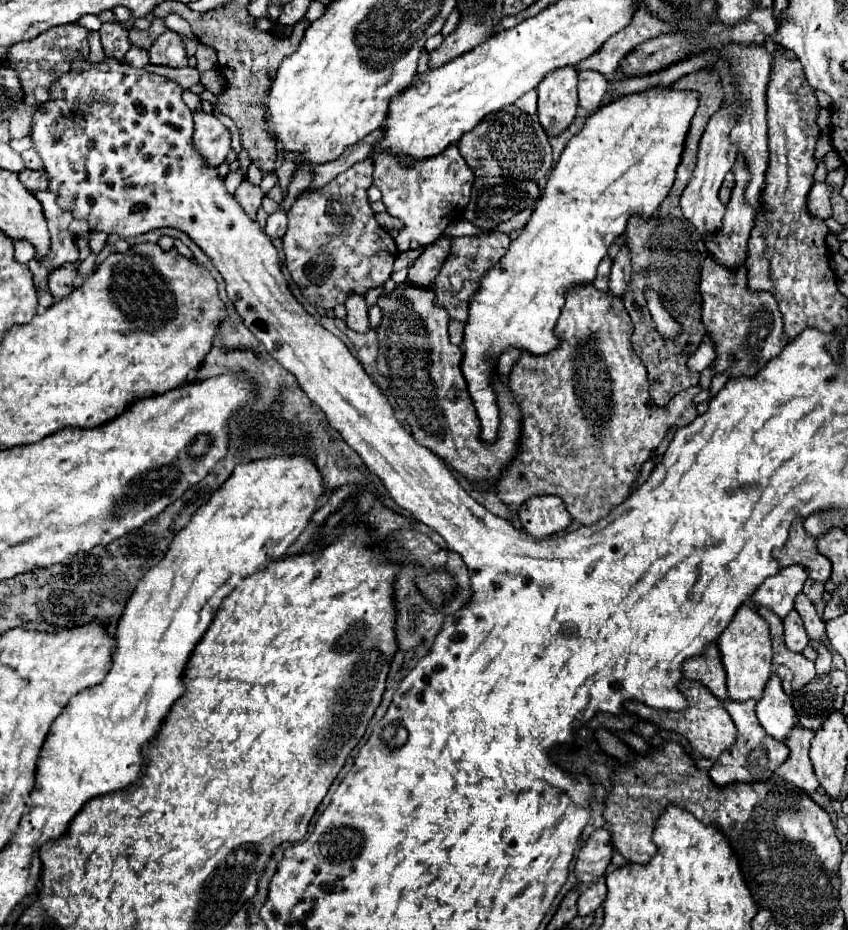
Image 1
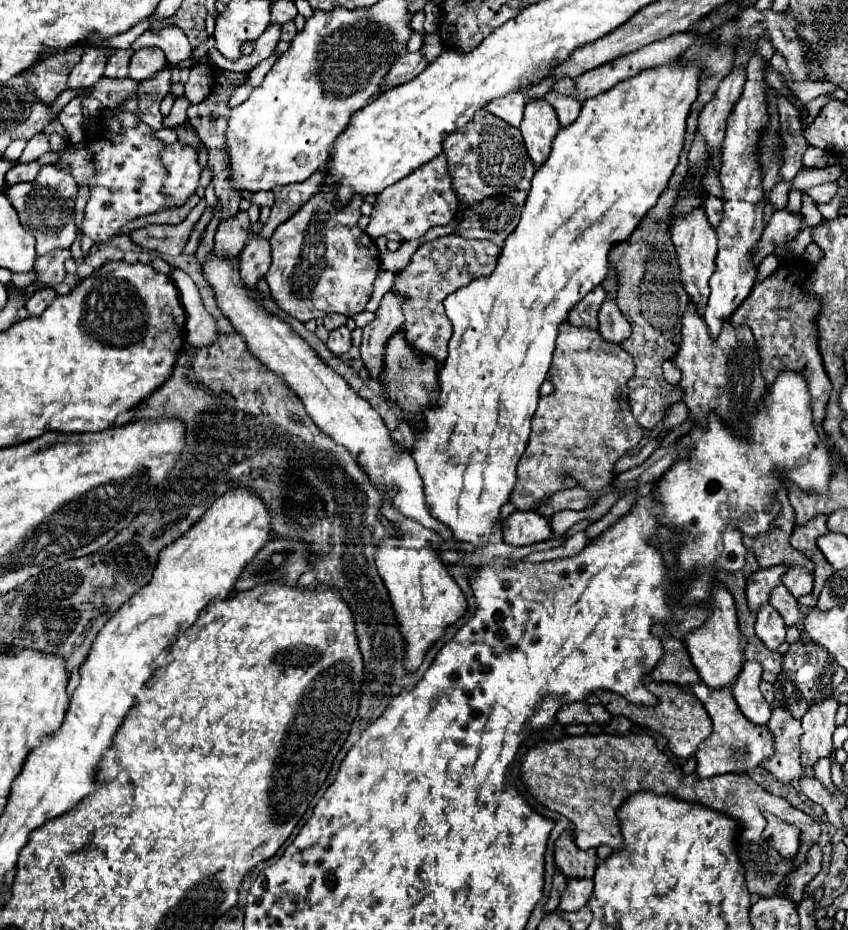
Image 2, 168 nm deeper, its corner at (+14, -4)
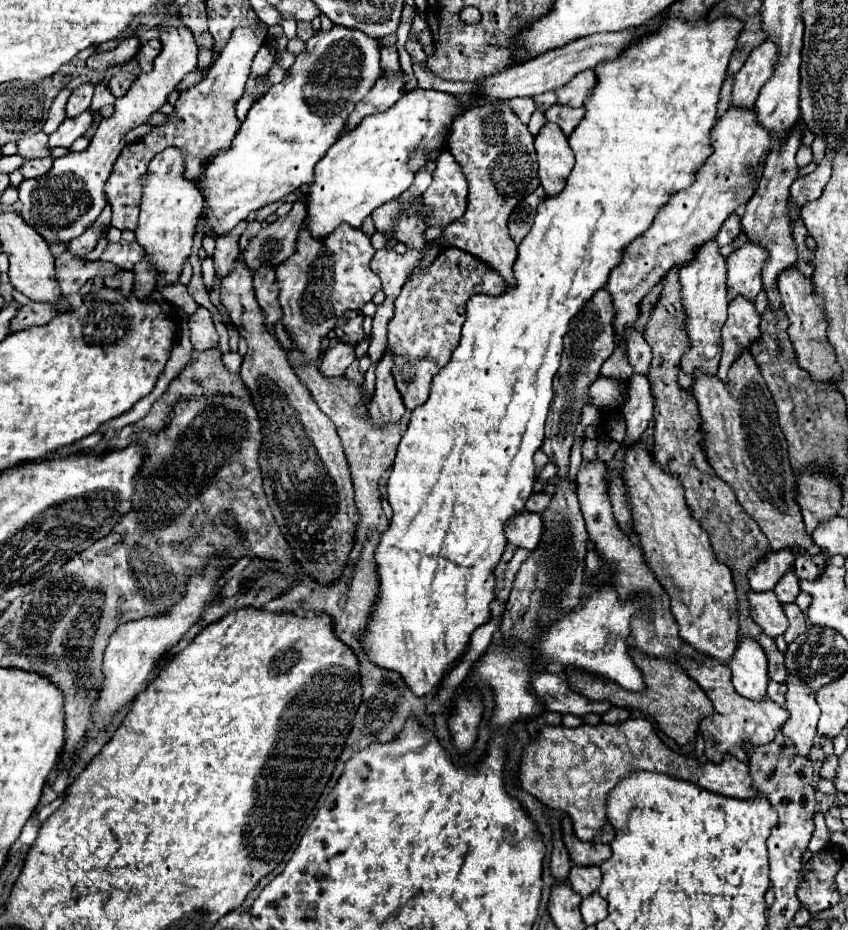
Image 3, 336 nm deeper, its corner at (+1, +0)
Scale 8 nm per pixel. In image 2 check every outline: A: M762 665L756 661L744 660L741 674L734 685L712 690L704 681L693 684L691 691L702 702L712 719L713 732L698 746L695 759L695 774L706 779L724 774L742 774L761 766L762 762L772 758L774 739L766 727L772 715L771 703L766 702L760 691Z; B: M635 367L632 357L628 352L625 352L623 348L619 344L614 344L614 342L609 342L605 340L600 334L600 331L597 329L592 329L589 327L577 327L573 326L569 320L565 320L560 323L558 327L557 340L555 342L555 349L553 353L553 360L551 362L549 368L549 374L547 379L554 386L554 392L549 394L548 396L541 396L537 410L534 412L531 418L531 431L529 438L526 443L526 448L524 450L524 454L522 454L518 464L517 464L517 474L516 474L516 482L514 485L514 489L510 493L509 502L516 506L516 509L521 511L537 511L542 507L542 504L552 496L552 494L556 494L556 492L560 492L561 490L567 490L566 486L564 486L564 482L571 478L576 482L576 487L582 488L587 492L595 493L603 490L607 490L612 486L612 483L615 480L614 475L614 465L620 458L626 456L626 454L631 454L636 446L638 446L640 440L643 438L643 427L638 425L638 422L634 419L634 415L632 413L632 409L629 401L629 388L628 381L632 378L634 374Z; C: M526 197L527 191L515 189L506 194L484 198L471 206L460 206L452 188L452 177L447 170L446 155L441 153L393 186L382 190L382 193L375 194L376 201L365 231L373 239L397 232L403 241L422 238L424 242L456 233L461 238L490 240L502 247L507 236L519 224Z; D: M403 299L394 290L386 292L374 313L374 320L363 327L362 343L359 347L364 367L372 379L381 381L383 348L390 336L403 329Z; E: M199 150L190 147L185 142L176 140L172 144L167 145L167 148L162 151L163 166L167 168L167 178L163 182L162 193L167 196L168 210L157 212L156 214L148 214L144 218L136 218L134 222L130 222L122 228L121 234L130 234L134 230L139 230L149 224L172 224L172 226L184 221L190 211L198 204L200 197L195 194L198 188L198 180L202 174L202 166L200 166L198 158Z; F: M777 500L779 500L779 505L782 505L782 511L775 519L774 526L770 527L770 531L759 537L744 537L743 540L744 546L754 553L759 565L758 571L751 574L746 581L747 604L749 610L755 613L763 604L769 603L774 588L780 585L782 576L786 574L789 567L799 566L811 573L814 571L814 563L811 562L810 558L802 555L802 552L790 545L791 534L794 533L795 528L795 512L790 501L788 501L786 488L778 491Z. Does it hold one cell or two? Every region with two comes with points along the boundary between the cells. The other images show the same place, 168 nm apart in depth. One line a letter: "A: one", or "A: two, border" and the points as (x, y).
A: two, border (730, 688), (733, 700), (739, 709), (754, 724), (765, 726)
B: one
C: two, border (460, 206), (458, 212), (451, 220), (443, 225), (431, 227), (421, 237)
D: one
E: two, border (194, 193), (182, 205), (169, 207)
F: two, border (789, 566), (779, 563), (759, 569)

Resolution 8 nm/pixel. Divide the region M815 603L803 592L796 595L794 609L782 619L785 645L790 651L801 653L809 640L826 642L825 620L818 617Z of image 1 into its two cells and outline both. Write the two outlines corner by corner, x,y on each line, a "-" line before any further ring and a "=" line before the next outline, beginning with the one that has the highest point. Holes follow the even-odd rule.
803,592
796,595
794,609
800,614
804,629
809,640
826,642
825,637
825,620
818,617
815,603
812,603
=
793,609
782,619
785,645
790,651
801,653
809,646
809,639
798,611

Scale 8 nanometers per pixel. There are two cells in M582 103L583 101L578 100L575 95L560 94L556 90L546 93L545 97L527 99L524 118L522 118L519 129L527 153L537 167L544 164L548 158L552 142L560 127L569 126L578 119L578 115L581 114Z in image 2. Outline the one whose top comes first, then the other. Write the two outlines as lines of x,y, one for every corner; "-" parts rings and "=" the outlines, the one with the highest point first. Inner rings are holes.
552,90
545,94
546,100
555,108
560,127
569,126
578,119
581,114
583,101
578,100
575,95
560,94
=
546,97
527,99
524,118
520,124
523,142
528,155
537,167
548,158
552,142
560,130
555,108

